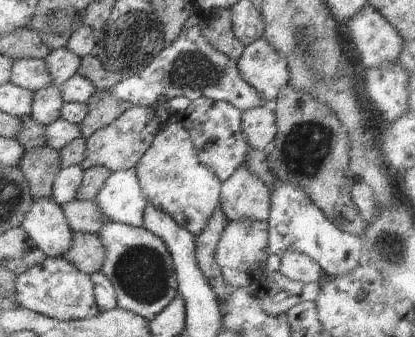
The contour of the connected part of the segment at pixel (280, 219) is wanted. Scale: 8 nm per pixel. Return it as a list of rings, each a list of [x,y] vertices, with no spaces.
[[[278,180],[270,189],[271,206],[268,218],[268,246],[271,253],[282,256],[286,252],[296,251],[306,254],[326,279],[352,274],[365,260],[362,251],[361,239],[336,228],[323,214],[322,210],[302,192],[296,184],[286,184]]]

